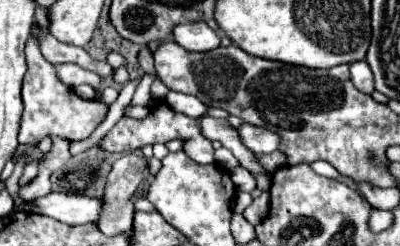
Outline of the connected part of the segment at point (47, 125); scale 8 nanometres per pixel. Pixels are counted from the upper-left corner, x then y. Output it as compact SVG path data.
M34 37L26 43L26 61L28 73L22 83L22 101L24 113L20 121L18 141L22 145L38 145L44 137L60 137L66 141L82 141L92 135L92 131L104 121L108 107L98 101L86 101L78 97L70 87L66 87L54 73L52 65L40 55L38 41Z

